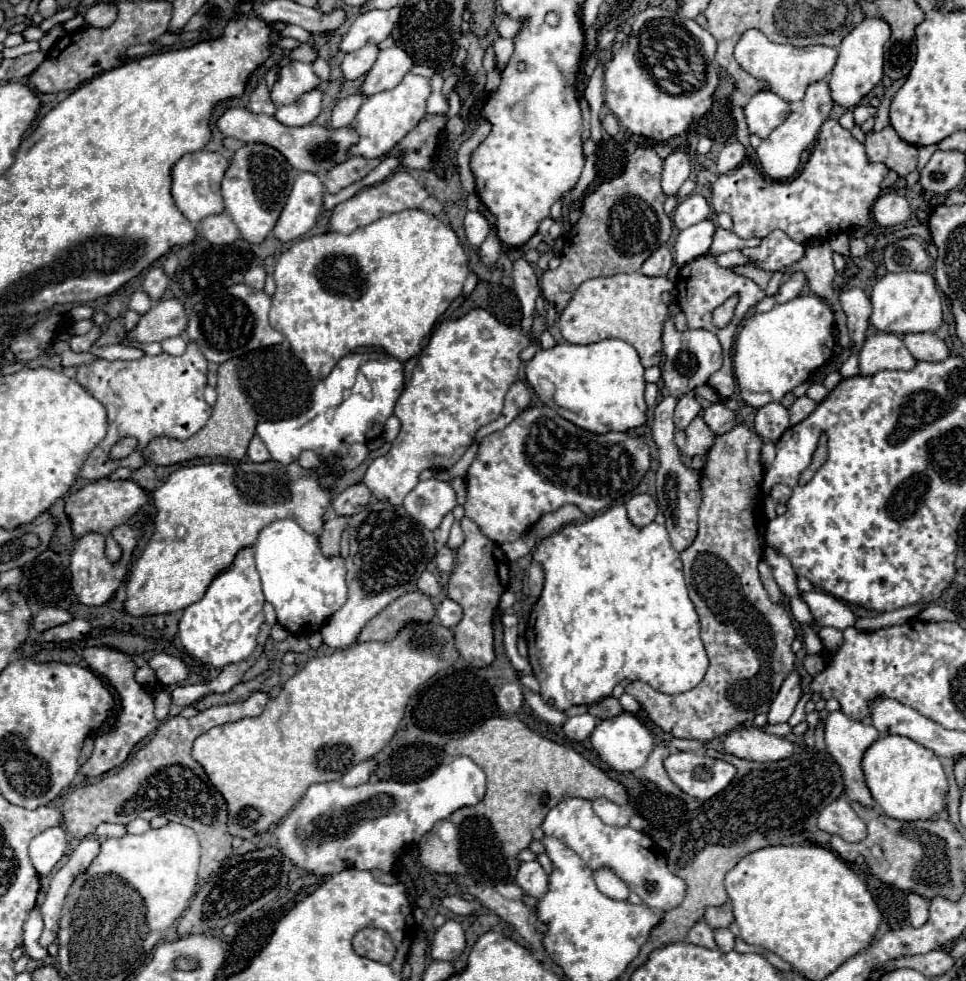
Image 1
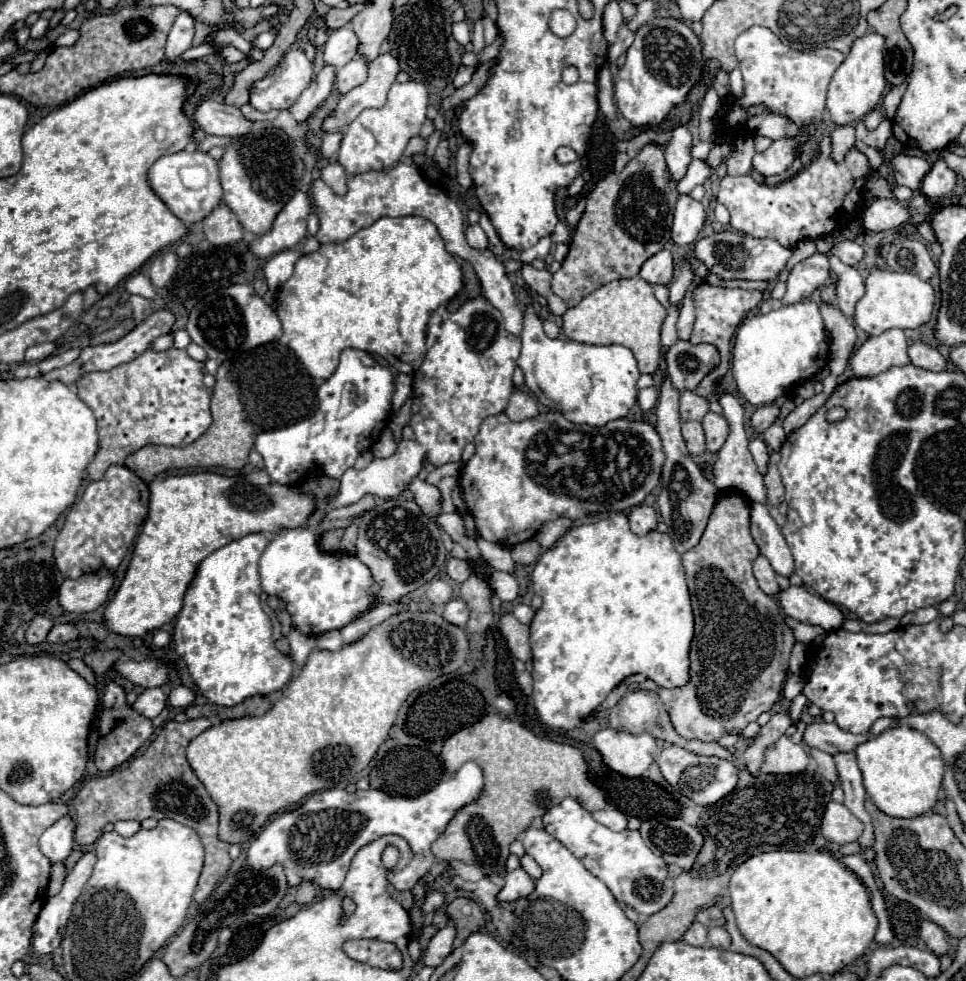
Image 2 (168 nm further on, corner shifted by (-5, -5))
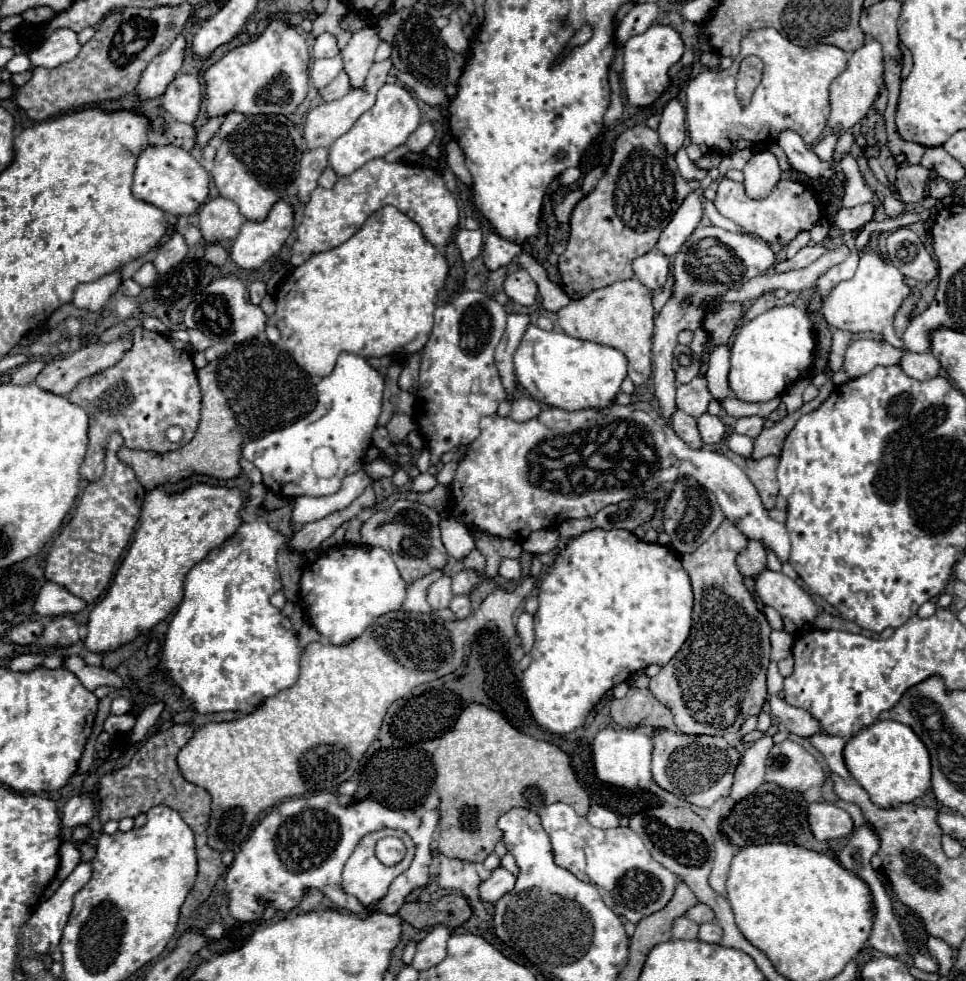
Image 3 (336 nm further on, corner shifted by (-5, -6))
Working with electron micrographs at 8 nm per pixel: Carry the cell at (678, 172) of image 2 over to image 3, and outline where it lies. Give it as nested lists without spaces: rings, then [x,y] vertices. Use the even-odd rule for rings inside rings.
[[[670,99],[662,111],[662,119],[658,125],[658,135],[662,145],[668,153],[676,153],[686,139],[686,121],[684,121],[684,107],[678,99]]]

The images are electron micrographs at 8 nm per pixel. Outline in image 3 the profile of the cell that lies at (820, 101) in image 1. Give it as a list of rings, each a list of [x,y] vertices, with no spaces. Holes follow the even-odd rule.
[[[760,151],[746,163],[742,173],[744,173],[742,183],[746,195],[750,199],[766,199],[780,181],[782,171],[770,151]]]

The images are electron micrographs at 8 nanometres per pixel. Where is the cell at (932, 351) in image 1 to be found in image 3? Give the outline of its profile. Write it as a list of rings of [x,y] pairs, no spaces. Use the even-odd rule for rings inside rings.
[[[904,353],[900,367],[908,377],[918,381],[932,379],[940,373],[940,363],[932,353]]]

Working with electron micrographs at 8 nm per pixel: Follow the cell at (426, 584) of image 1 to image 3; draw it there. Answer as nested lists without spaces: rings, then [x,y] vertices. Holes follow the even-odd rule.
[[[444,575],[440,577],[438,581],[434,581],[430,587],[428,587],[428,593],[426,593],[426,601],[430,603],[432,609],[446,609],[452,601],[452,589],[450,589],[450,577]]]

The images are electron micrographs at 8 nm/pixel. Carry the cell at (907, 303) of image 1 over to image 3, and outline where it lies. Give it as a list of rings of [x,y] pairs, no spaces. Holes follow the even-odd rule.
[[[864,253],[860,257],[860,265],[856,275],[848,281],[840,281],[824,299],[822,299],[822,315],[830,329],[846,329],[850,333],[880,333],[885,341],[896,349],[902,347],[902,341],[896,337],[892,321],[896,309],[910,295],[910,287],[904,283],[904,275],[890,263],[884,263],[874,253]]]

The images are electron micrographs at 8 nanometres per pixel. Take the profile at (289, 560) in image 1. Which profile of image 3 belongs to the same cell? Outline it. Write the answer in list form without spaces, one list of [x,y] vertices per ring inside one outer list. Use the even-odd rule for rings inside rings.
[[[346,545],[330,549],[306,567],[300,581],[300,601],[318,633],[326,641],[342,645],[360,637],[364,629],[380,615],[400,609],[406,599],[406,587],[408,583],[402,581],[390,553],[378,547]]]

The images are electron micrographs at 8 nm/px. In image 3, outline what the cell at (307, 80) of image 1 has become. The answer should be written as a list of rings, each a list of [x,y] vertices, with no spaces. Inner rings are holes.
[[[282,19],[270,21],[270,25],[252,39],[246,45],[234,47],[226,55],[222,55],[216,63],[212,63],[204,71],[204,83],[206,83],[206,113],[208,117],[218,117],[218,115],[228,115],[230,111],[244,113],[244,115],[256,115],[256,113],[294,113],[296,107],[304,101],[306,91],[308,91],[308,43],[304,35],[296,29],[290,27]]]

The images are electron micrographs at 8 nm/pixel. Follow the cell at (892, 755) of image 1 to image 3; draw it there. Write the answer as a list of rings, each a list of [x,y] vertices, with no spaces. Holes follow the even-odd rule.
[[[876,721],[846,741],[844,763],[878,807],[912,803],[930,787],[930,755],[918,735],[898,721]]]

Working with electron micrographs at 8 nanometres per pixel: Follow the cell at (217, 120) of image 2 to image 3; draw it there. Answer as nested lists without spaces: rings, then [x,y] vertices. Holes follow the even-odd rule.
[[[180,73],[166,87],[162,95],[162,109],[174,119],[182,123],[192,123],[198,115],[202,103],[202,87],[198,75]]]

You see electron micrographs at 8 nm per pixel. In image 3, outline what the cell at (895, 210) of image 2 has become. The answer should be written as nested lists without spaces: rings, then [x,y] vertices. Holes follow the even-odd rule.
[[[858,205],[858,207],[842,207],[836,213],[835,224],[842,231],[860,231],[868,221],[872,221],[874,205]]]

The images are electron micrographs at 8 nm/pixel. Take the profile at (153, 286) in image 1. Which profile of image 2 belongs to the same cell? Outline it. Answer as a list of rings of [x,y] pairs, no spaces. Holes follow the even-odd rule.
[[[164,250],[152,258],[150,268],[148,268],[148,278],[152,280],[152,284],[156,288],[164,288],[170,282],[170,278],[174,276],[176,266],[178,266],[176,254],[172,250]]]

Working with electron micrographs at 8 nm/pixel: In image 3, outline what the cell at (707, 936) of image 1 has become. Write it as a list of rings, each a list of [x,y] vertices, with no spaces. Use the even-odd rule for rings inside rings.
[[[678,917],[672,925],[672,939],[696,939],[698,937],[698,923]]]

